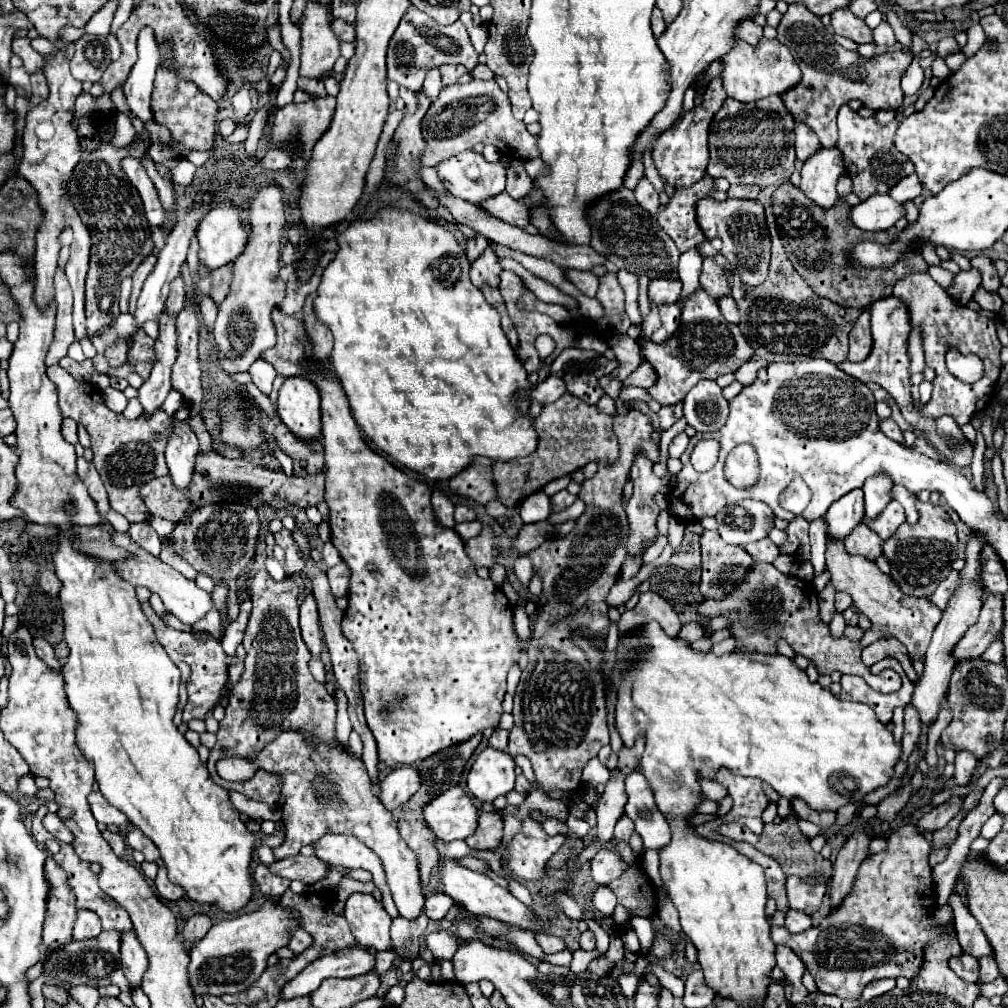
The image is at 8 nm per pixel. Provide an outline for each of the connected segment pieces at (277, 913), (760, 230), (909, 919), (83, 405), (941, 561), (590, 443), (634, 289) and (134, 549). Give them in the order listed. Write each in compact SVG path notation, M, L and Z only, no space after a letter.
M266 902L256 912L214 924L206 932L206 936L194 942L194 946L190 948L190 990L194 992L194 996L222 996L238 994L250 988L264 972L268 956L288 944L290 930L294 926L298 926L298 918L288 910L282 910L274 902Z
M702 198L696 204L696 220L700 230L706 234L706 238L722 238L722 256L734 266L734 270L740 272L740 280L758 286L768 276L768 262L770 262L770 234L766 228L764 208L756 200L714 200L714 198Z
M906 824L890 834L888 848L878 854L870 854L854 880L852 894L840 904L836 912L826 916L818 928L810 928L802 934L790 934L786 928L772 928L770 938L776 944L784 944L792 948L810 974L816 980L818 990L826 994L836 994L842 998L858 998L864 986L872 980L880 978L908 978L912 980L922 970L922 950L936 938L948 936L956 938L956 930L952 924L934 924L934 910L938 908L934 896L932 868L928 864L930 844L918 832L914 824Z
M48 366L48 378L58 388L58 406L62 410L62 416L76 420L90 434L92 452L94 452L92 464L102 476L112 510L126 516L130 524L148 522L150 512L146 510L146 504L140 498L140 488L146 482L150 482L150 478L168 474L164 448L170 430L174 430L174 426L170 426L170 416L162 408L158 408L150 416L142 414L136 420L126 420L122 414L112 412L110 408L104 406L98 386L74 380L62 366Z
M918 502L920 520L916 526L902 524L890 540L884 542L884 554L892 566L892 578L898 582L904 594L910 596L930 596L936 586L950 574L950 564L956 560L958 538L952 520L940 506L932 506L930 502Z
M568 392L562 394L562 398L558 398L556 402L546 404L540 416L534 420L534 430L538 432L538 448L530 456L514 458L510 462L496 460L492 464L494 482L498 486L498 500L512 508L550 480L568 476L588 462L616 462L620 448L618 440L614 438L612 424L612 416L598 412L596 406L590 406Z
M618 270L616 276L626 292L626 314L630 316L632 324L642 326L642 316L638 312L638 276L630 274L628 270Z
M116 532L112 538L114 538L114 544L124 546L124 548L130 550L132 554L136 554L136 558L132 558L132 560L116 562L120 576L122 576L124 580L128 580L132 586L146 586L150 592L156 592L156 594L162 598L166 610L172 612L180 622L184 622L184 624L196 624L200 618L204 618L204 616L214 608L212 596L210 596L206 590L200 590L200 588L194 584L194 580L184 578L184 576L182 576L180 572L176 572L172 566L160 562L160 560L154 558L152 554L144 552L142 548L138 548L138 544L132 542L132 538L130 538L128 534Z

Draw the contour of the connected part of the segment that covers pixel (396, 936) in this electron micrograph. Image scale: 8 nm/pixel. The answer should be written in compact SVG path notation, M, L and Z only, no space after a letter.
M424 910L414 920L396 916L392 920L392 930L390 930L394 952L402 958L414 960L420 952L420 936L426 932L426 926L428 926L428 916Z

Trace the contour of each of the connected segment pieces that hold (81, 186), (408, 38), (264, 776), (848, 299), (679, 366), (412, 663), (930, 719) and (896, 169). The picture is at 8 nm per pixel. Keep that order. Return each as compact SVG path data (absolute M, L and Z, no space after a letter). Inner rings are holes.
M100 142L96 150L78 162L66 186L66 196L70 196L76 214L82 218L82 222L86 222L92 238L90 270L86 278L88 336L96 334L102 326L108 326L120 314L120 280L130 276L154 250L152 230L146 220L140 194L120 168L120 160L124 156L128 156L126 148L118 150L110 142Z
M410 6L390 40L388 80L398 82L400 86L404 86L412 92L420 92L426 72L440 68L444 64L462 64L462 66L466 66L468 72L472 72L476 68L478 52L474 50L464 24L458 20L450 26L442 26L442 24L434 22L434 18L430 18L426 12L420 12L418 8Z
M258 570L252 576L252 612L242 640L242 646L248 652L244 660L244 674L228 698L226 716L216 732L218 742L210 750L208 758L208 772L216 784L226 790L238 790L244 796L266 804L274 804L278 800L278 778L272 778L272 774L264 770L256 770L256 774L246 782L228 782L218 776L216 762L230 756L256 760L258 752L284 730L312 732L324 740L332 740L336 734L336 700L328 694L324 684L312 678L308 670L310 652L300 636L298 596L300 588L290 576L280 582L276 582L266 570Z
M786 182L786 184L778 186L772 194L772 212L776 216L776 228L778 228L778 236L782 238L782 246L788 254L788 260L796 268L796 272L810 284L810 288L818 296L830 298L832 302L836 302L840 306L866 308L872 302L876 302L878 298L892 296L894 284L900 278L904 278L906 274L928 272L926 260L916 250L912 250L912 254L906 252L906 258L902 262L894 264L892 268L862 270L862 272L846 268L844 256L852 244L860 242L862 238L878 240L878 242L894 238L892 228L886 232L876 232L876 234L868 234L868 232L862 232L860 228L856 228L848 218L848 212L850 212L848 204L836 204L830 210L822 210L818 204L810 202L810 198L806 198L806 194L802 194L802 190L798 190L794 184Z
M700 288L682 302L682 322L678 332L662 344L644 342L644 356L658 374L656 384L646 388L646 392L658 404L668 406L680 402L698 380L716 380L718 374L728 374L740 368L746 360L750 360L752 348L744 340L740 328L724 320L722 312L718 310L716 298Z
M308 364L308 374L312 382L318 386L322 396L322 442L326 452L326 496L324 500L330 506L330 528L332 528L332 544L338 548L342 560L352 570L350 576L350 588L348 588L348 610L344 612L342 620L342 632L348 640L354 642L354 648L360 658L360 688L362 698L366 704L366 722L378 742L378 756L382 762L386 762L392 768L398 766L414 766L424 758L430 758L430 754L438 754L440 750L446 750L458 742L466 742L466 738L472 738L474 734L482 734L486 728L496 728L500 722L502 712L502 698L506 692L506 674L508 670L520 660L520 640L514 630L512 622L512 604L508 598L500 592L500 588L490 578L480 578L476 570L470 564L470 558L464 550L464 540L458 538L458 532L452 528L444 528L438 524L434 506L430 502L432 490L426 482L412 478L404 470L392 466L384 456L374 452L362 438L362 432L352 418L348 398L342 392L342 386L330 372L318 370L316 364ZM368 564L374 566L374 570L368 570Z
M970 534L968 544L966 544L966 566L960 570L960 580L958 586L946 606L946 612L942 612L942 620L938 622L932 642L928 646L926 652L926 664L924 664L924 672L922 676L916 680L916 688L912 694L910 704L918 710L920 714L920 722L922 722L922 730L930 728L936 720L938 720L938 712L940 712L940 704L946 698L946 690L948 690L948 682L950 682L950 674L956 666L956 656L954 656L954 648L958 646L958 642L962 640L962 636L966 634L966 630L970 626L974 626L974 622L978 622L978 614L982 608L982 586L978 586L978 554L982 552L982 546L986 542L982 542L980 534Z
M842 106L838 112L838 144L836 148L844 156L844 166L848 176L854 182L854 194L860 200L866 200L868 196L880 192L888 194L888 190L898 184L902 178L910 176L914 172L914 164L910 158L906 158L902 152L894 146L894 134L898 130L898 122L892 120L888 126L876 124L874 118L862 118L858 112L850 110L848 106Z

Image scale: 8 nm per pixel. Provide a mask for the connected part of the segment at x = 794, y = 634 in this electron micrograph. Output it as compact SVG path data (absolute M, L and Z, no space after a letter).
M754 560L754 570L750 570L748 578L722 600L704 600L698 606L698 612L704 616L726 616L732 620L730 630L740 640L738 650L742 652L770 652L776 654L776 638L782 636L796 654L806 656L818 666L820 674L832 674L834 670L842 674L856 674L864 678L878 692L896 692L900 688L900 678L890 668L880 674L872 674L870 668L860 660L862 644L860 640L850 640L846 636L834 638L830 626L820 620L818 592L806 580L796 576L780 574L772 564Z

